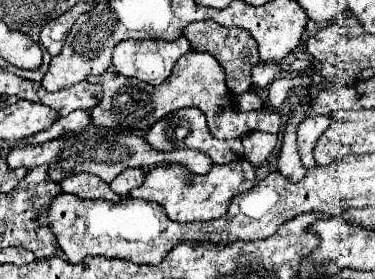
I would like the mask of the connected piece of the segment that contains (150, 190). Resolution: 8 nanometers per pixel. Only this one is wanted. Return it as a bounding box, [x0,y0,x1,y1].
[130,160,256,222]

